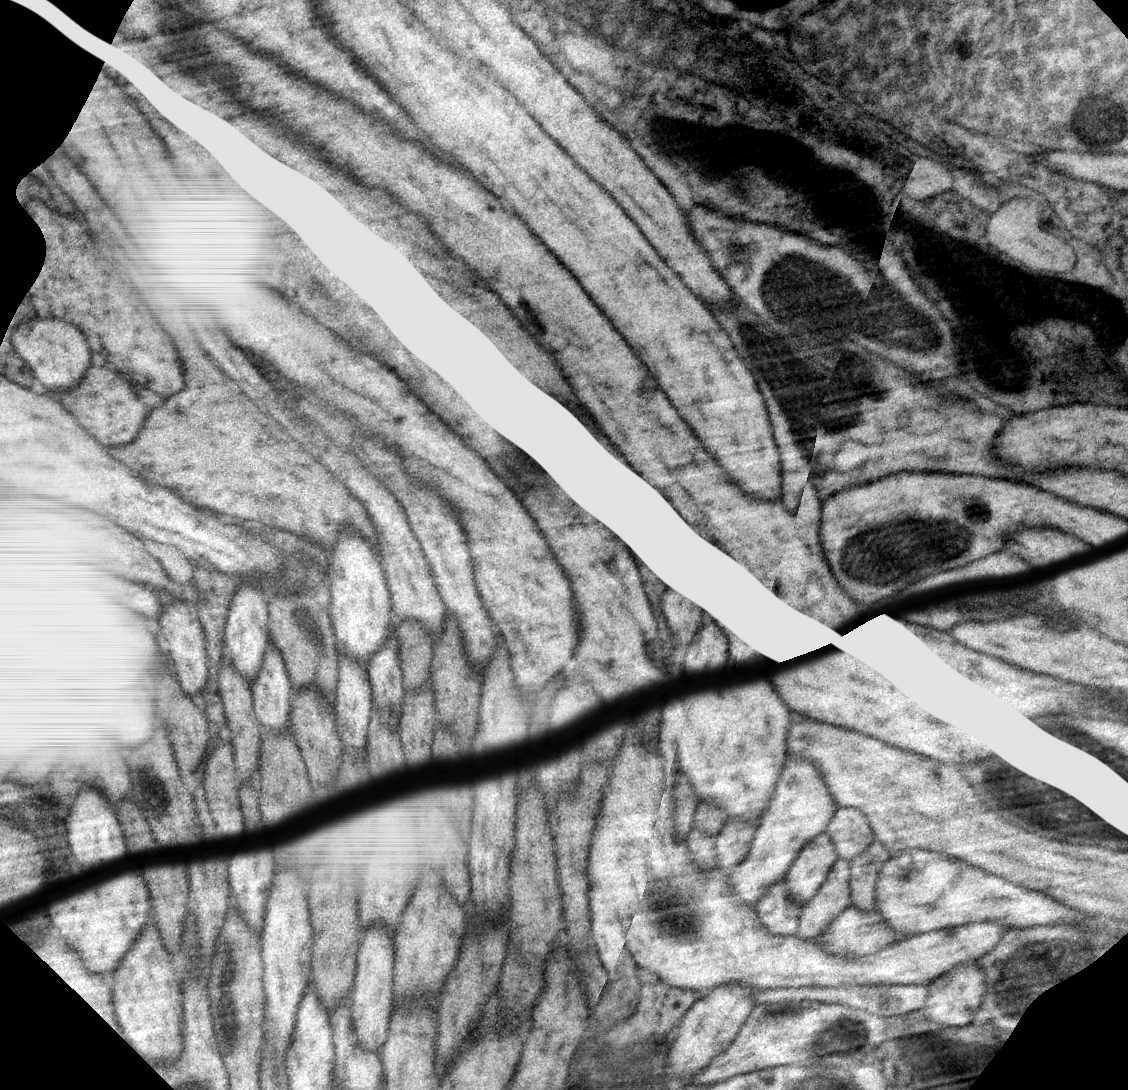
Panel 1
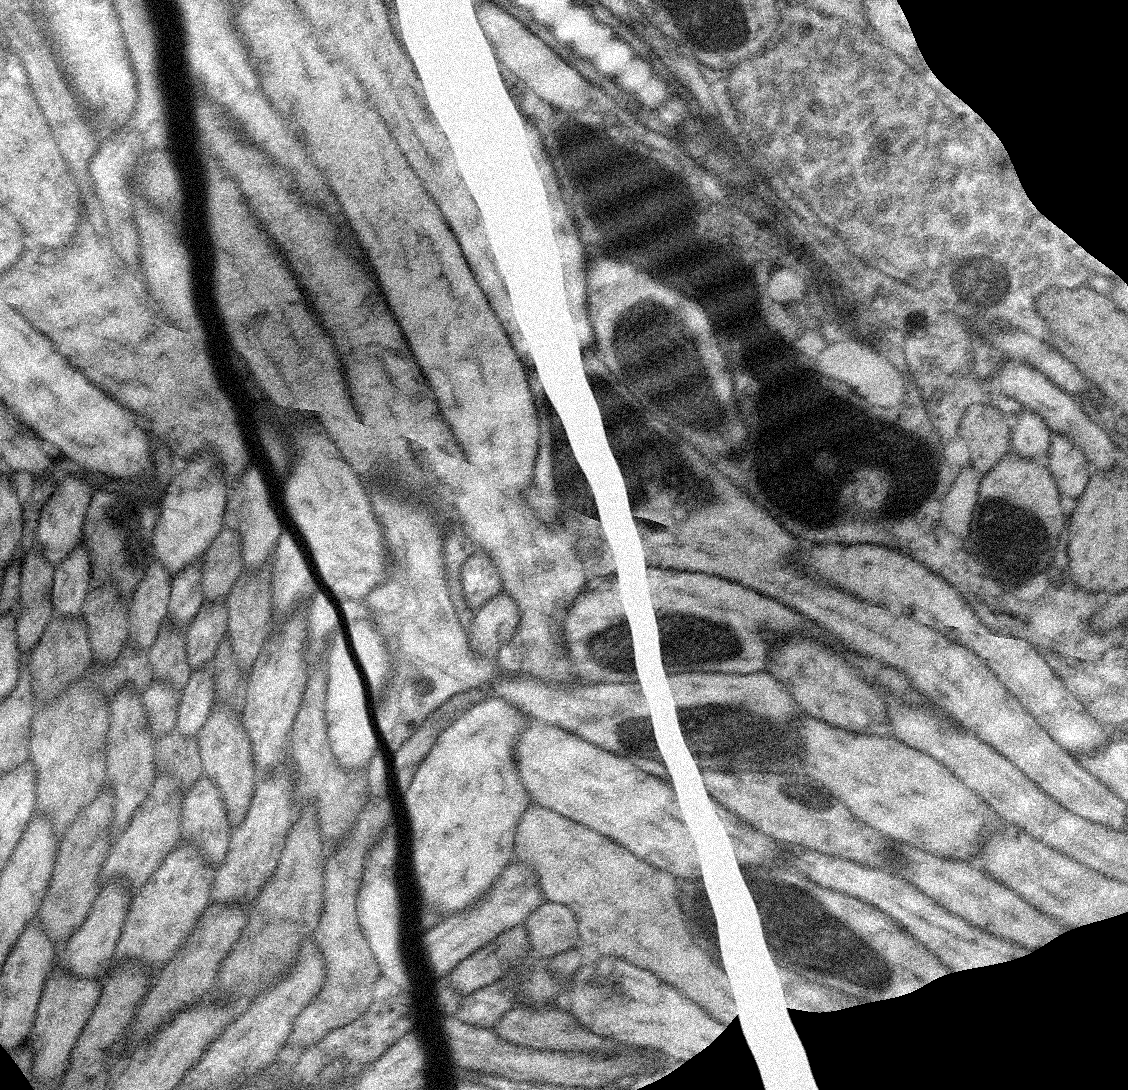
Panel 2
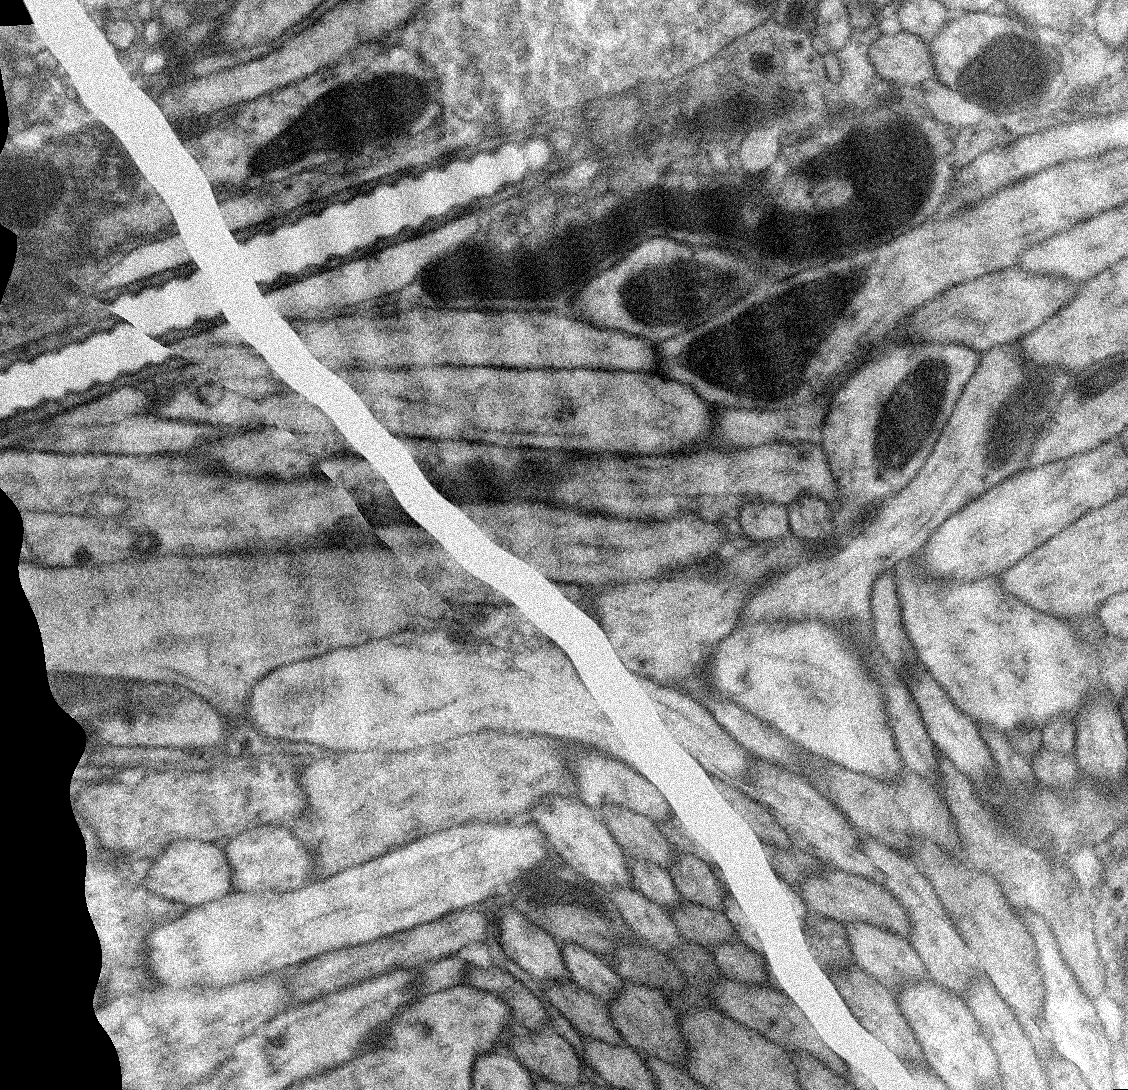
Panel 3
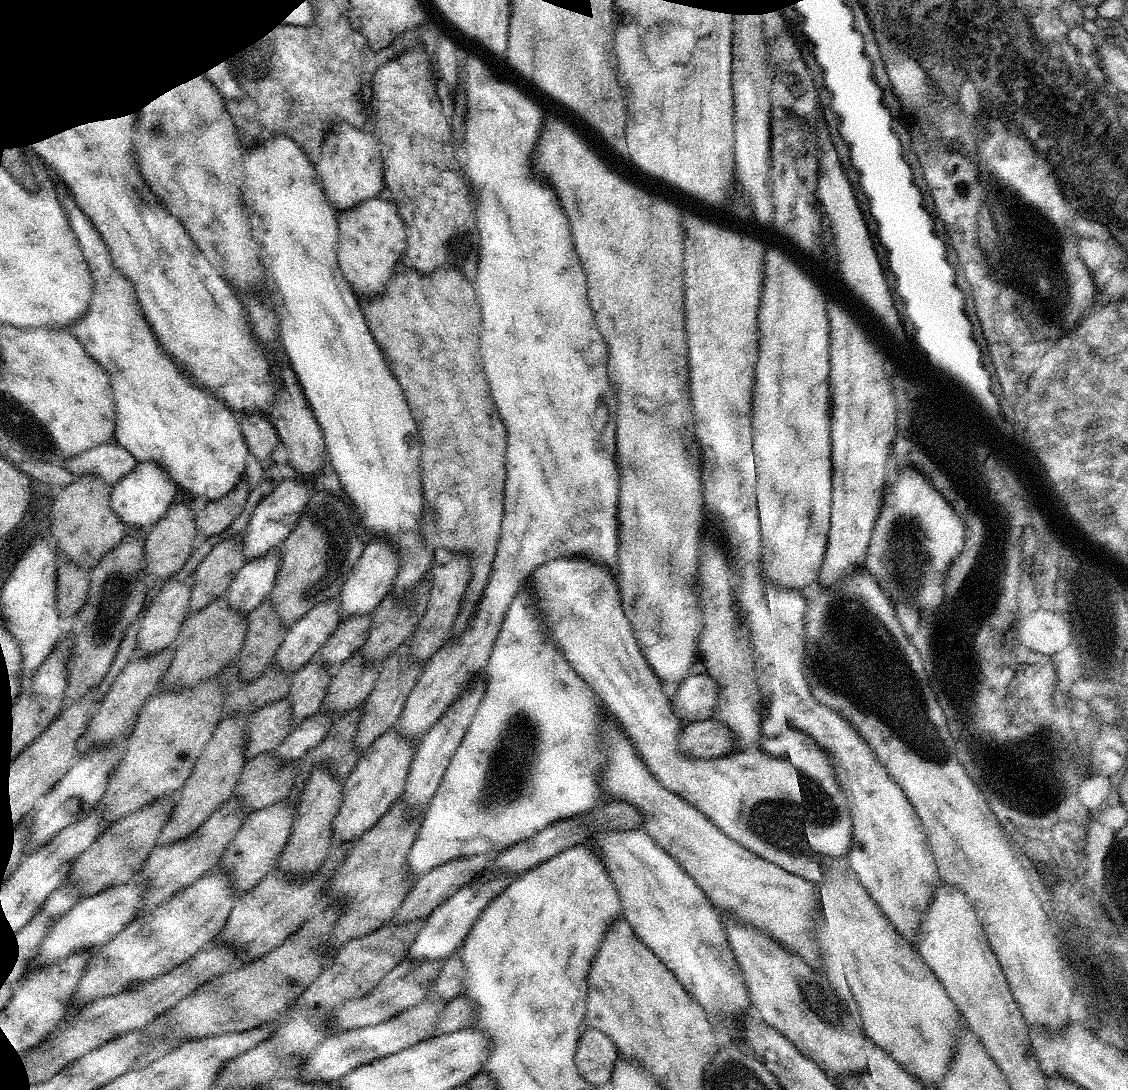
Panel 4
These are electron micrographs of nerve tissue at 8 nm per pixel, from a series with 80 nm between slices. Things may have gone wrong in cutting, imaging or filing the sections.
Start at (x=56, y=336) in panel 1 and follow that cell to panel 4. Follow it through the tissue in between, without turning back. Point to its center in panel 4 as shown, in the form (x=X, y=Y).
(x=350, y=163)

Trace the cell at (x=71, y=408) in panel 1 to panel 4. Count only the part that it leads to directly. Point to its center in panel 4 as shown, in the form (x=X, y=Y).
(x=370, y=239)

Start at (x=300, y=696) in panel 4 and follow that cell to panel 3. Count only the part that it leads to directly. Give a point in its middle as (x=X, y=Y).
(x=705, y=927)

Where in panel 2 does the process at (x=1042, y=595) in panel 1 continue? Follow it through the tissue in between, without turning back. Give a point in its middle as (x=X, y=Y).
(x=695, y=721)

